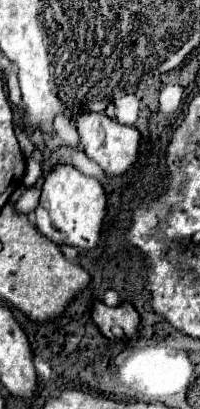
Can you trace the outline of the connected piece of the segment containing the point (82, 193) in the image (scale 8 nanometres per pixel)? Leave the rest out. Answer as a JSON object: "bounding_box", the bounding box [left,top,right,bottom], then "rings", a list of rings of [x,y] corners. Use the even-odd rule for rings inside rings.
{"bounding_box":[35,165,107,251],"rings":[[[61,165],[45,175],[41,199],[35,209],[35,225],[47,239],[57,245],[71,245],[79,251],[89,251],[99,245],[107,209],[107,193],[95,177],[87,177],[71,165]]]}

